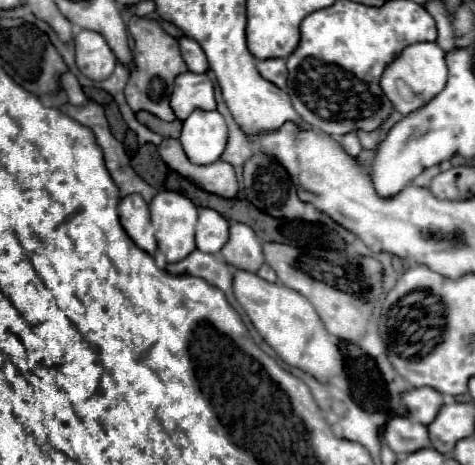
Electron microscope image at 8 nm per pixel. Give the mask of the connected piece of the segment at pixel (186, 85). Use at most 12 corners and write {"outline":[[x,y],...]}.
{"outline":[[207,74],[177,76],[173,112],[185,120],[195,108],[215,110]]}

